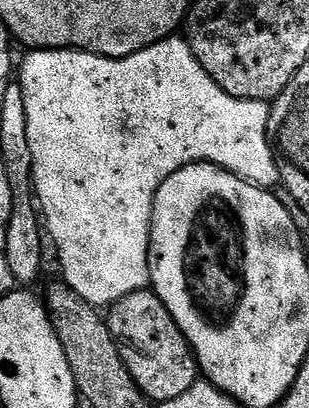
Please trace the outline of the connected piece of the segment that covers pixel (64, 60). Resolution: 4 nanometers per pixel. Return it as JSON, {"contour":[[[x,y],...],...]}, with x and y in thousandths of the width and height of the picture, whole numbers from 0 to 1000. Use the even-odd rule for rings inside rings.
{"contour":[[[586,88],[537,91],[489,118],[456,120],[450,130],[411,140],[324,140],[262,120],[117,120],[87,132],[58,169],[52,203],[78,233],[78,275],[91,282],[91,370],[104,385],[117,500],[146,569],[155,581],[162,569],[175,610],[188,618],[188,640],[201,647],[197,686],[288,748],[353,752],[401,733],[401,723],[427,723],[485,699],[485,539],[505,468],[531,449],[531,439],[544,439],[570,419],[612,404],[663,400],[706,404],[780,434],[786,444],[838,453],[845,463],[883,466],[903,451],[893,375],[880,363],[877,338],[874,346],[861,338],[867,301],[880,289],[877,260],[854,248],[764,243],[725,225],[615,132],[615,120]]]}

